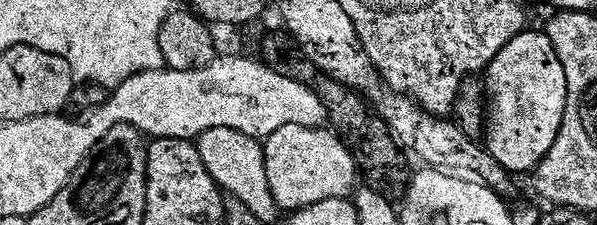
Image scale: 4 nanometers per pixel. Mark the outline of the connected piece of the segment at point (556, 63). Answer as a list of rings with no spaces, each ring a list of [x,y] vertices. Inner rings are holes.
[[[527,28],[517,34],[484,71],[488,113],[484,146],[514,176],[529,175],[548,156],[562,127],[568,100],[564,64],[541,29]]]

